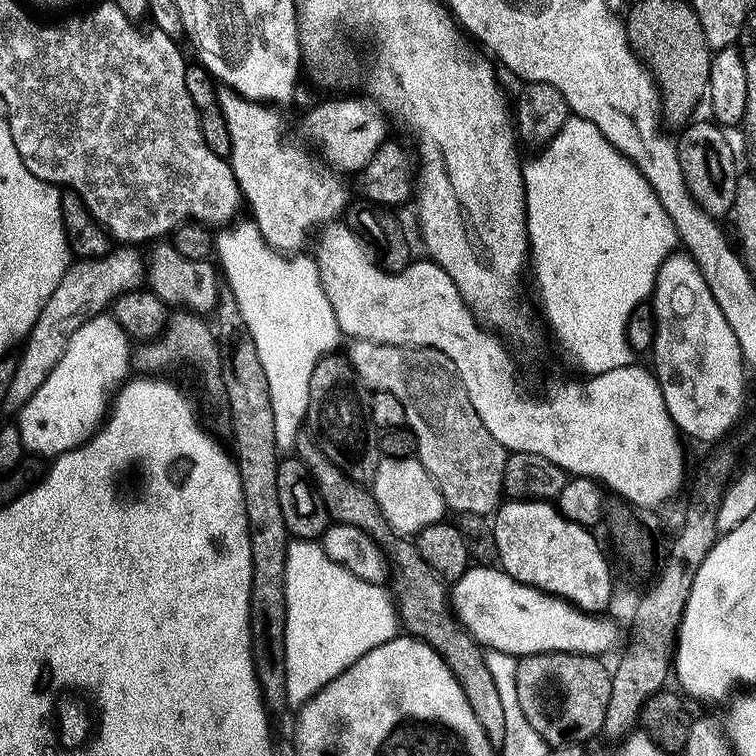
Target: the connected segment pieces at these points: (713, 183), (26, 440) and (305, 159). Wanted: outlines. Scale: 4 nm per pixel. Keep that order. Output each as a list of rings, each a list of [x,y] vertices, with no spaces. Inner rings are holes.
[[[708,118],[699,120],[689,123],[676,140],[676,153],[682,162],[684,181],[703,212],[717,218],[727,217],[735,200],[738,179],[736,156],[732,153],[731,142],[724,137],[725,129],[721,125]]]
[[[96,320],[86,322],[74,330],[66,346],[66,354],[50,370],[46,382],[38,386],[34,398],[18,414],[19,430],[27,453],[40,458],[55,458],[80,444],[87,444],[97,428],[104,423],[110,408],[110,394],[115,393],[129,379],[128,364],[133,363],[134,348],[131,343],[122,352],[104,352],[104,332]],[[92,360],[100,360],[100,368],[92,368]],[[43,404],[60,404],[56,424],[32,424]]]
[[[221,87],[218,95],[220,113],[226,122],[226,130],[230,130],[230,154],[227,159],[231,163],[232,173],[240,187],[243,203],[252,211],[251,223],[255,224],[256,229],[260,231],[261,240],[271,248],[275,248],[277,252],[293,254],[292,252],[302,251],[312,231],[315,233],[339,221],[345,215],[350,197],[344,189],[343,182],[340,181],[343,179],[331,168],[321,167],[318,162],[316,165],[306,149],[291,144],[284,137],[284,120],[276,113],[279,111],[275,107],[242,98],[226,87]]]

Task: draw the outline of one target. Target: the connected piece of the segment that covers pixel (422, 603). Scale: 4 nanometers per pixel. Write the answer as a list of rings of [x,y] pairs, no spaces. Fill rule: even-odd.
[[[297,436],[294,452],[308,467],[312,482],[326,506],[329,517],[333,521],[360,528],[371,536],[374,543],[379,544],[380,551],[384,553],[390,565],[390,588],[394,593],[398,620],[403,631],[405,628],[409,637],[429,644],[444,658],[454,678],[462,686],[470,702],[470,710],[474,710],[474,718],[478,718],[482,730],[486,730],[486,738],[494,746],[503,745],[506,738],[506,714],[502,711],[502,702],[494,686],[494,678],[491,677],[490,670],[486,670],[485,649],[457,620],[452,610],[449,585],[440,573],[435,572],[425,562],[422,554],[418,554],[411,539],[393,532],[371,491],[365,485],[354,482],[338,466],[334,466],[334,462],[330,462],[330,458],[326,458],[326,454],[318,450],[311,436]]]

